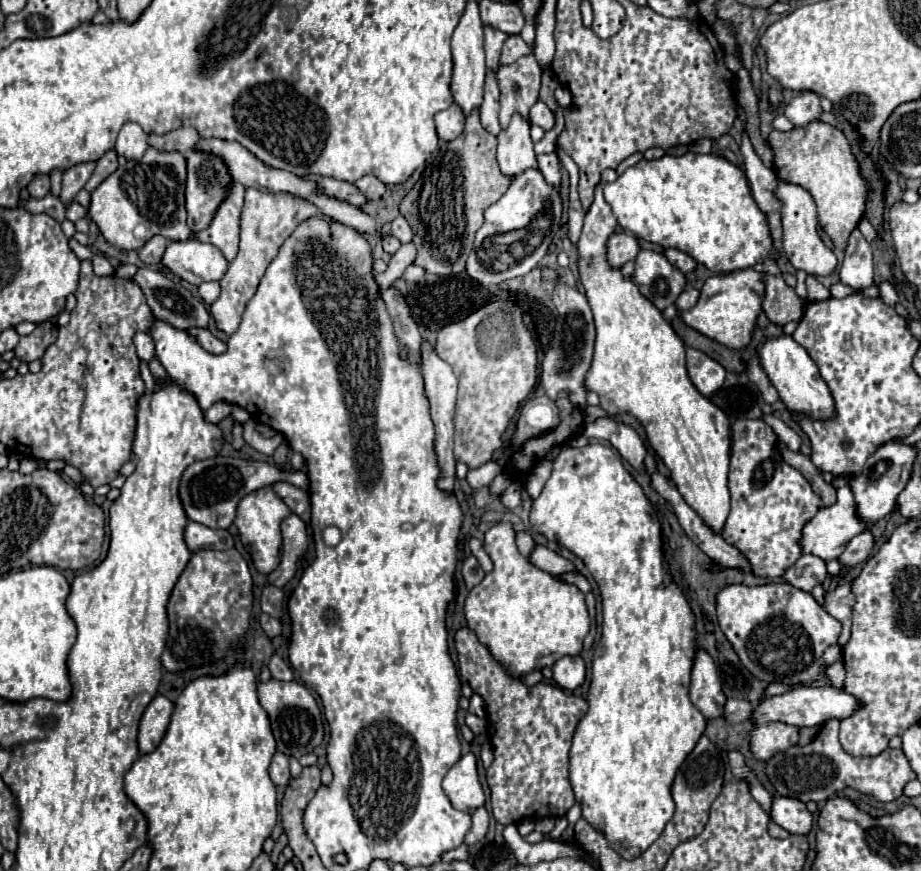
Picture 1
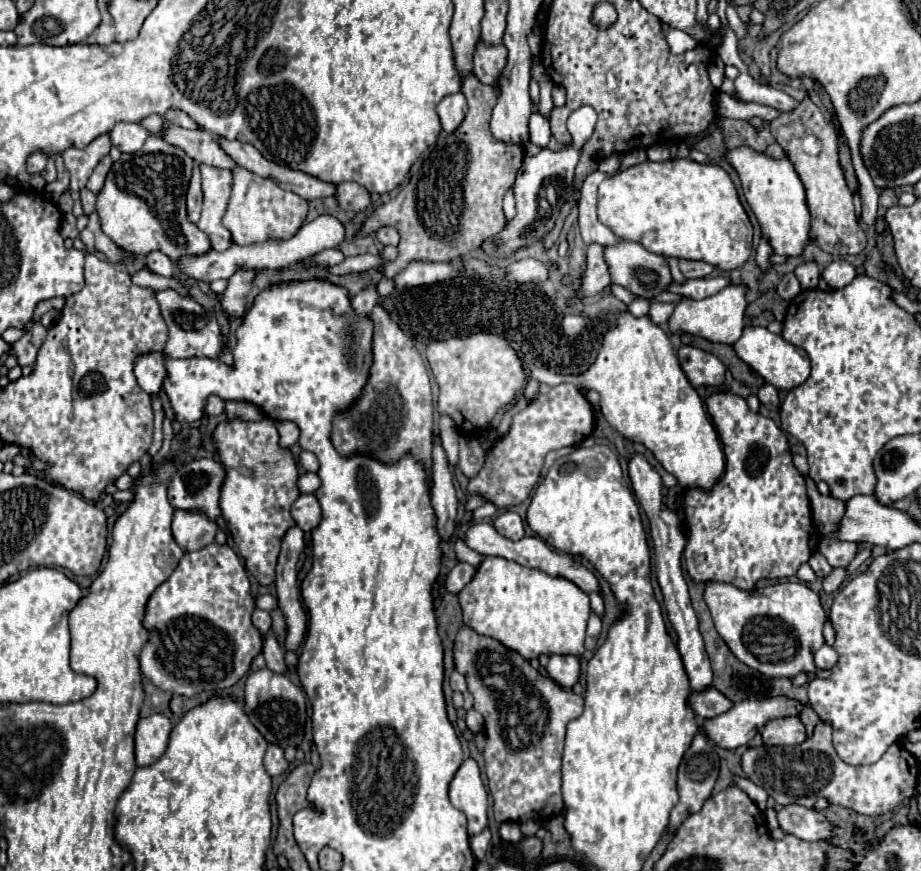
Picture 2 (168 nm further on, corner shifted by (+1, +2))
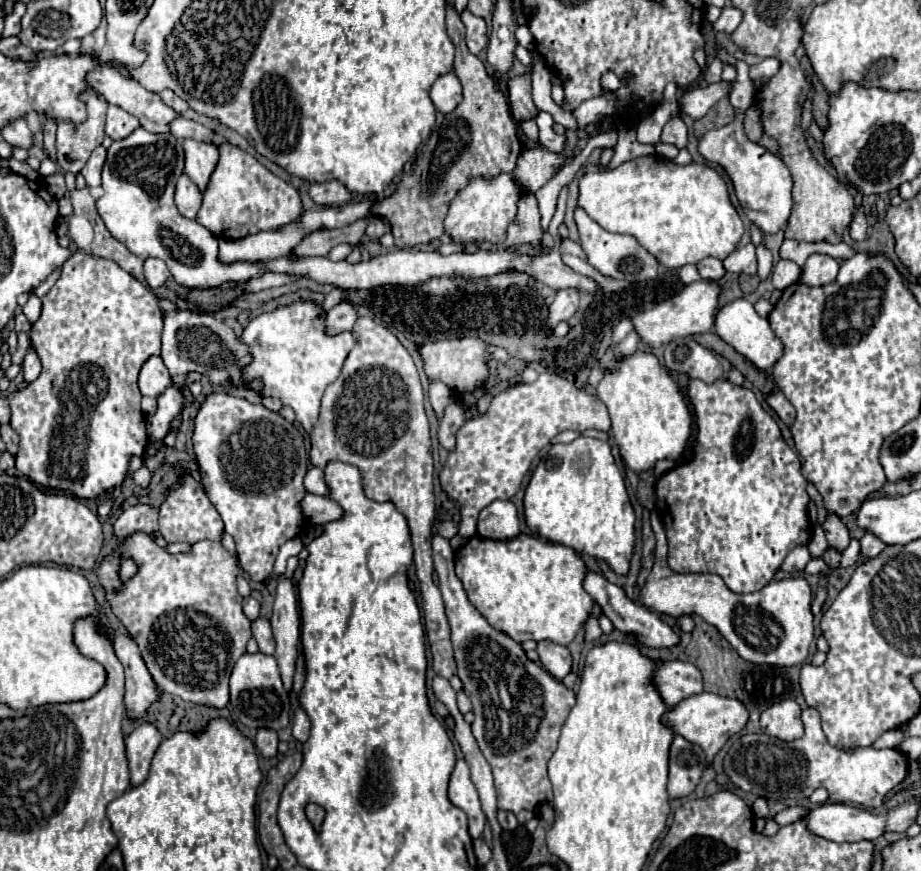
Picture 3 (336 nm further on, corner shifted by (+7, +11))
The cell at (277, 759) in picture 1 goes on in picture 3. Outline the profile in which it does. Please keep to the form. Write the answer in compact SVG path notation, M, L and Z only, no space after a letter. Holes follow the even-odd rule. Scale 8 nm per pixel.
M258 729L256 733L256 749L264 757L276 757L276 747L278 747L278 733L274 729Z

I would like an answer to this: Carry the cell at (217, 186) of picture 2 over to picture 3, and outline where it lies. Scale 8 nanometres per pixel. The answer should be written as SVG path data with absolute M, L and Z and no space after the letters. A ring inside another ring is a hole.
M184 139L184 155L186 155L184 173L200 189L204 189L210 173L214 171L216 161L218 161L218 147L212 143L200 143L194 139Z

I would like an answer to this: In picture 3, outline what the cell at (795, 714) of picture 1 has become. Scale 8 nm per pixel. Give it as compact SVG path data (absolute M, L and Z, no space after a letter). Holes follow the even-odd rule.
M698 693L694 697L688 697L686 701L680 701L678 705L670 707L662 715L662 725L670 727L676 735L682 735L694 745L700 745L706 753L706 767L712 765L716 753L722 749L722 745L738 733L748 721L748 711L740 701L728 699L728 697L714 697L714 693Z

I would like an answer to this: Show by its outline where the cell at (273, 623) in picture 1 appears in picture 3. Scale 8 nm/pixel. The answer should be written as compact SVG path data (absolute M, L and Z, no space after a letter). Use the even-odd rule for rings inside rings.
M246 597L244 599L244 615L254 621L260 617L260 603L254 599L254 597Z

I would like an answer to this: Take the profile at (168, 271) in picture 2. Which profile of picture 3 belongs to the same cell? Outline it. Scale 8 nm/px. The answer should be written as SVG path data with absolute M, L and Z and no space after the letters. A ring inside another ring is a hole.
M146 259L144 261L144 275L146 275L146 283L150 285L150 289L156 289L156 287L166 285L166 281L170 277L170 271L166 269L164 261Z

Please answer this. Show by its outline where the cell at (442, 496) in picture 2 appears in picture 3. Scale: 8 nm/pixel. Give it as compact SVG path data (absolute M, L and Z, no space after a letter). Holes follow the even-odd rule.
M434 535L432 559L440 577L440 591L452 627L458 677L464 683L464 693L474 705L476 719L472 723L472 733L492 767L498 809L512 813L522 809L534 811L540 803L552 801L552 785L546 767L556 751L560 729L576 703L576 695L564 683L550 677L550 673L538 663L532 665L520 643L490 627L490 623L476 611L466 597L462 581L454 573L454 551L450 541ZM502 705L514 707L508 711Z

